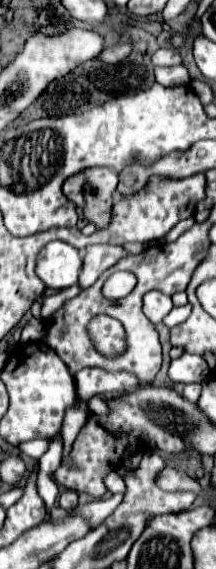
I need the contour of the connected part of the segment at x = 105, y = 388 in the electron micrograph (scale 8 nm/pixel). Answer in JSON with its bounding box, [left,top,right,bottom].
[76,367,144,401]

